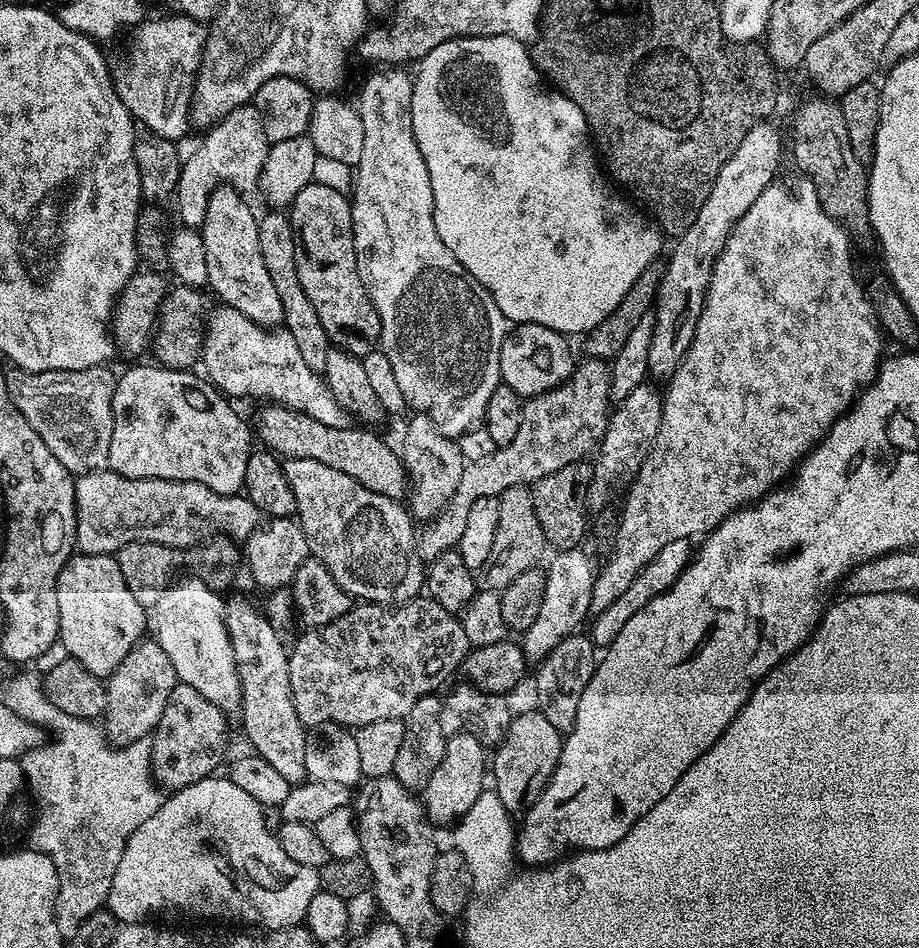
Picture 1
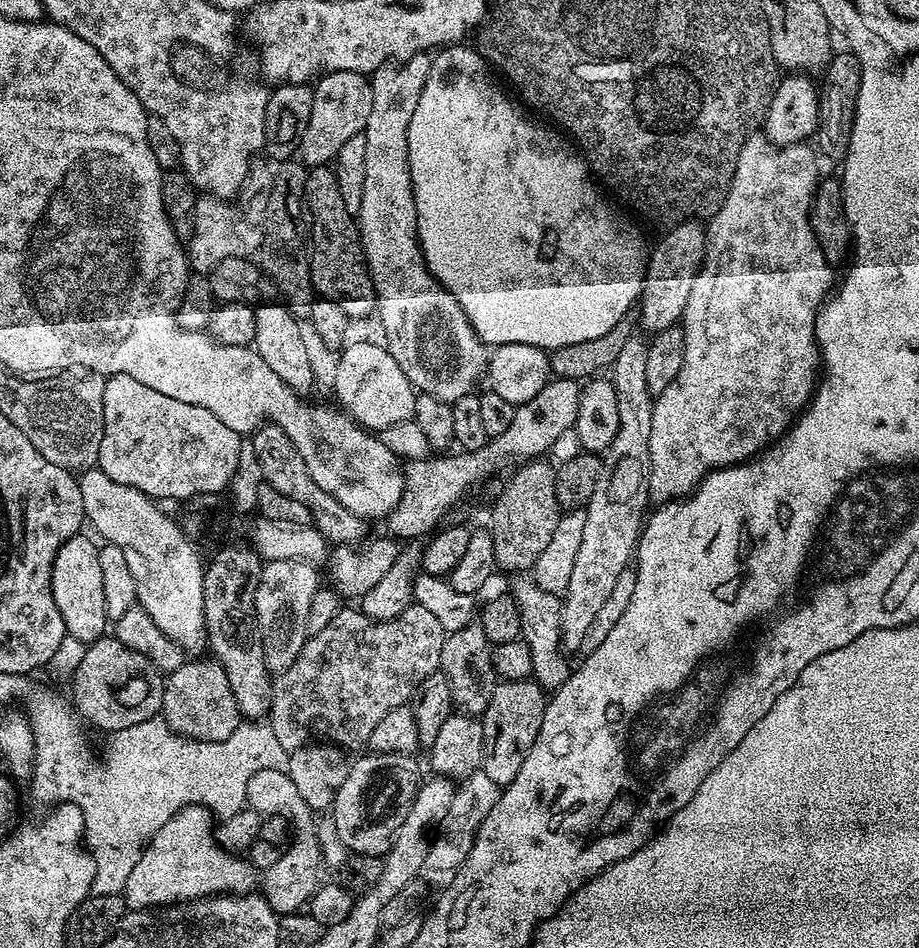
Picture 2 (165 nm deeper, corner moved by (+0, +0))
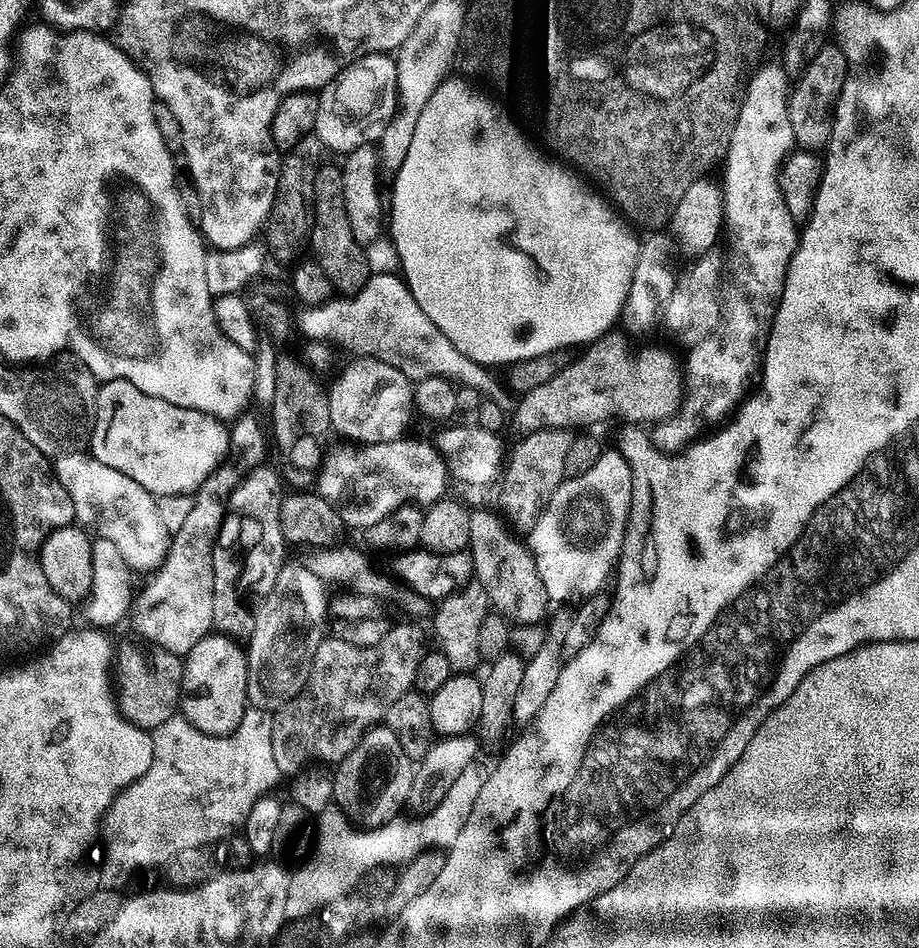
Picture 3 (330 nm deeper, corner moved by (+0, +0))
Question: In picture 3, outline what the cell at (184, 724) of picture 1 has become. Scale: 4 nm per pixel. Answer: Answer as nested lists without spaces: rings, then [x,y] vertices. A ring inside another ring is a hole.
[[[209,634],[183,657],[184,677],[179,711],[202,734],[228,736],[242,722],[248,702],[248,658],[243,647],[227,634]]]

